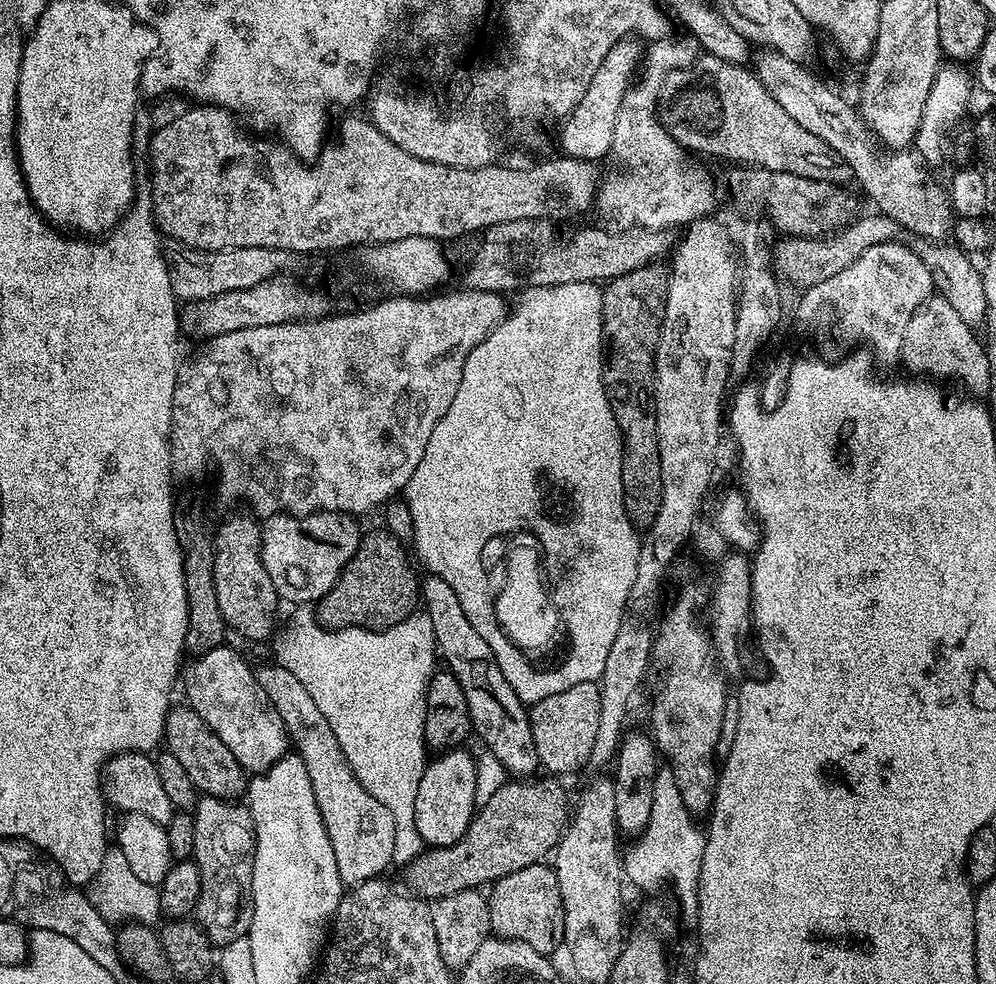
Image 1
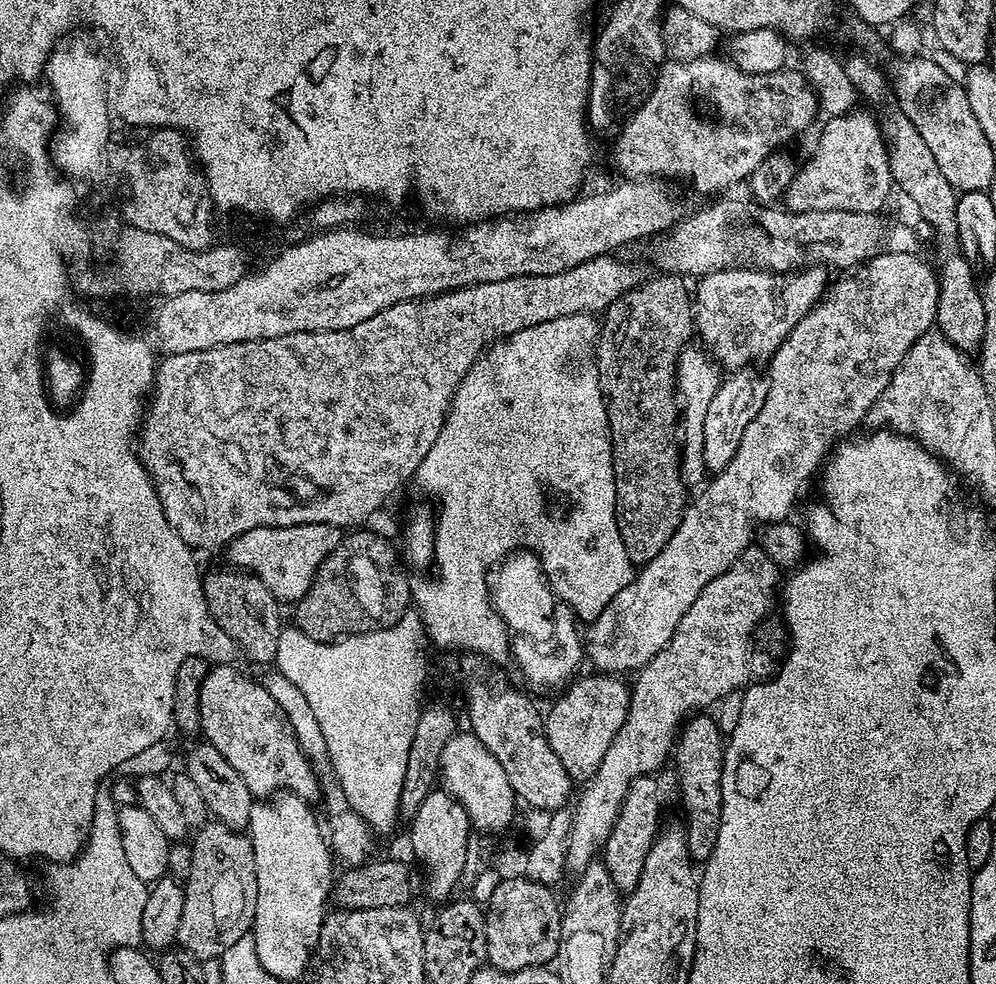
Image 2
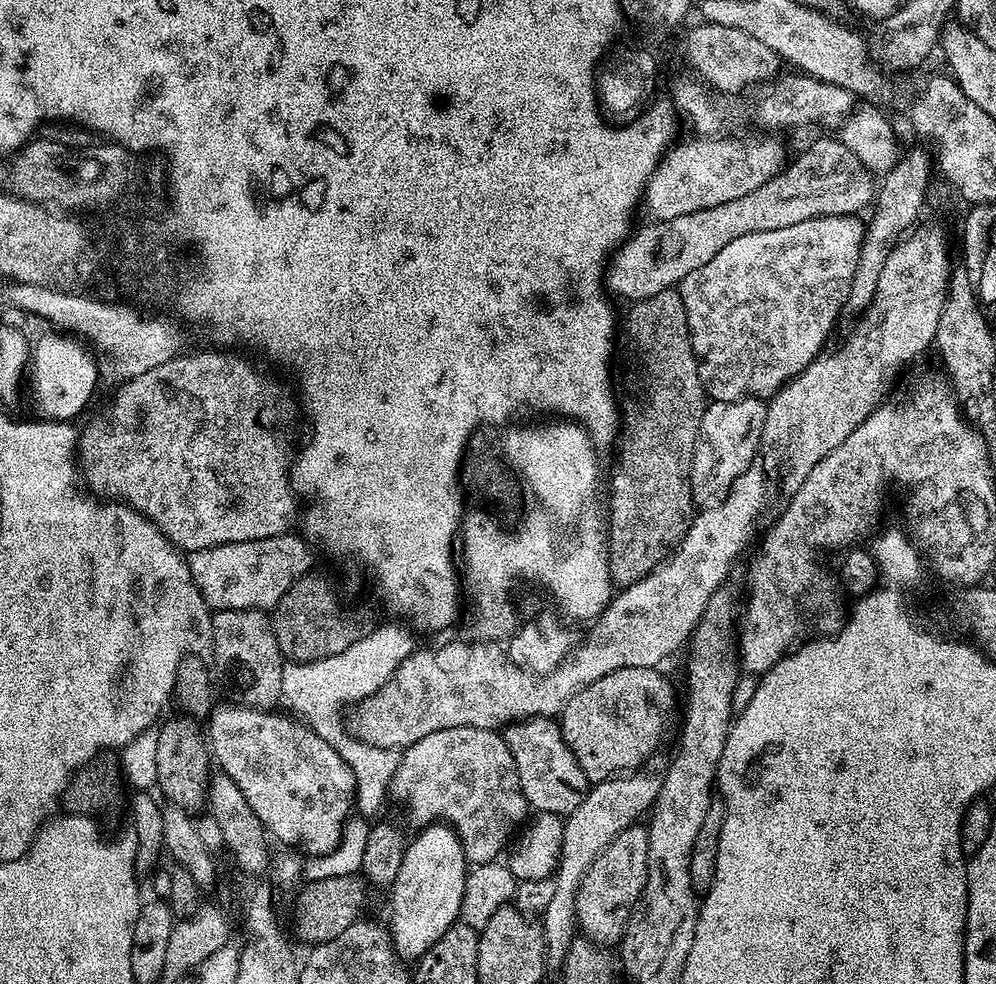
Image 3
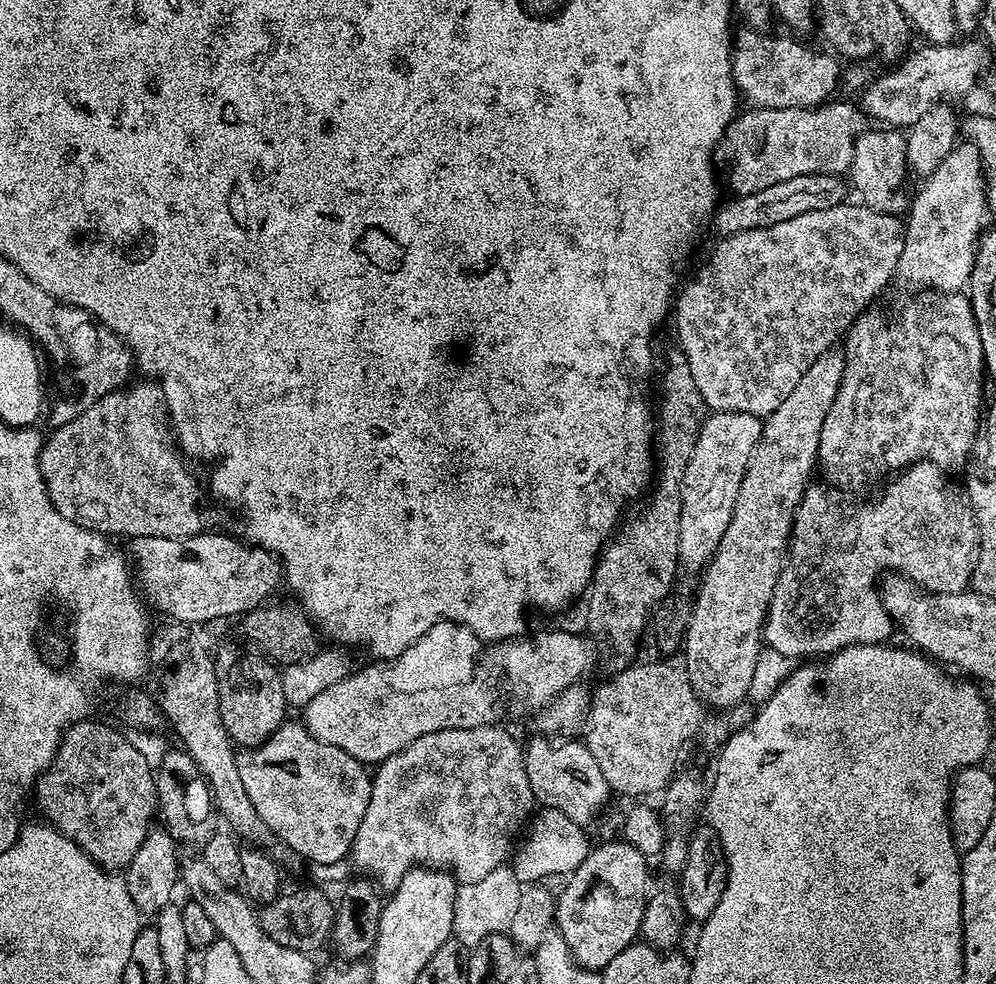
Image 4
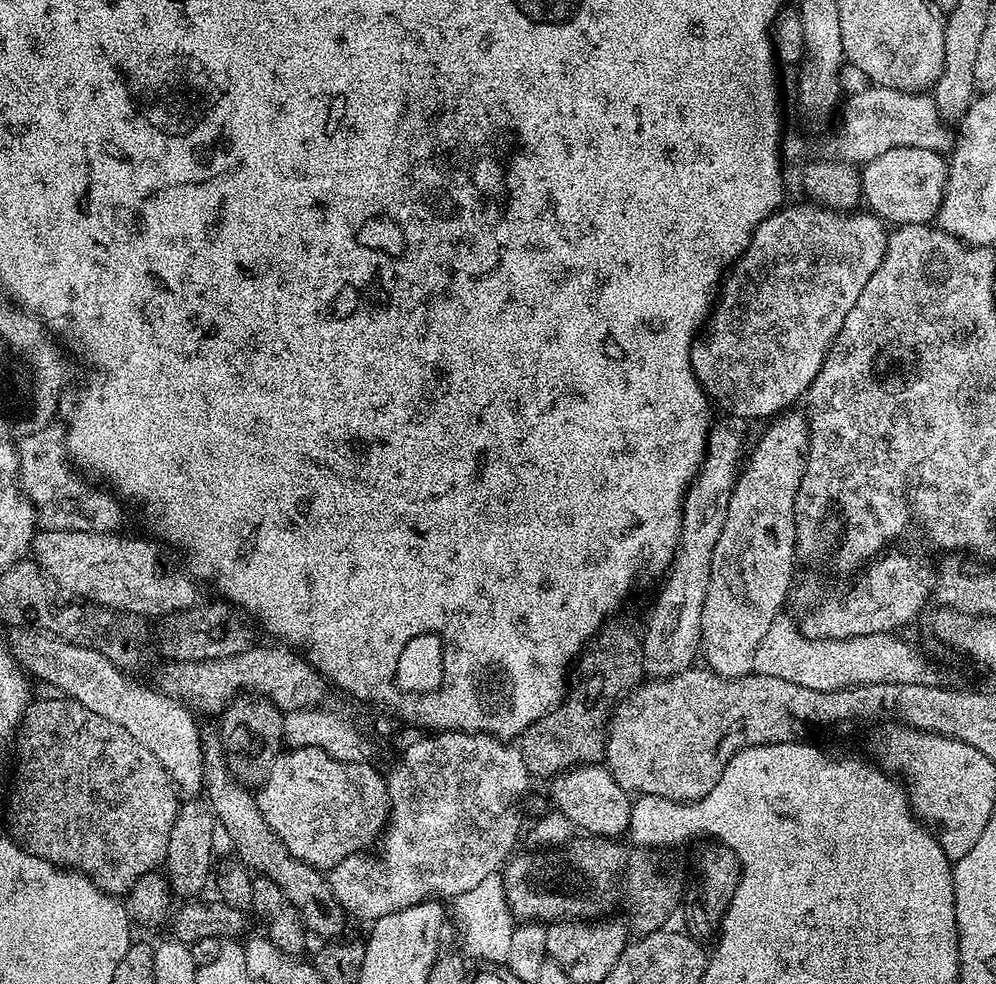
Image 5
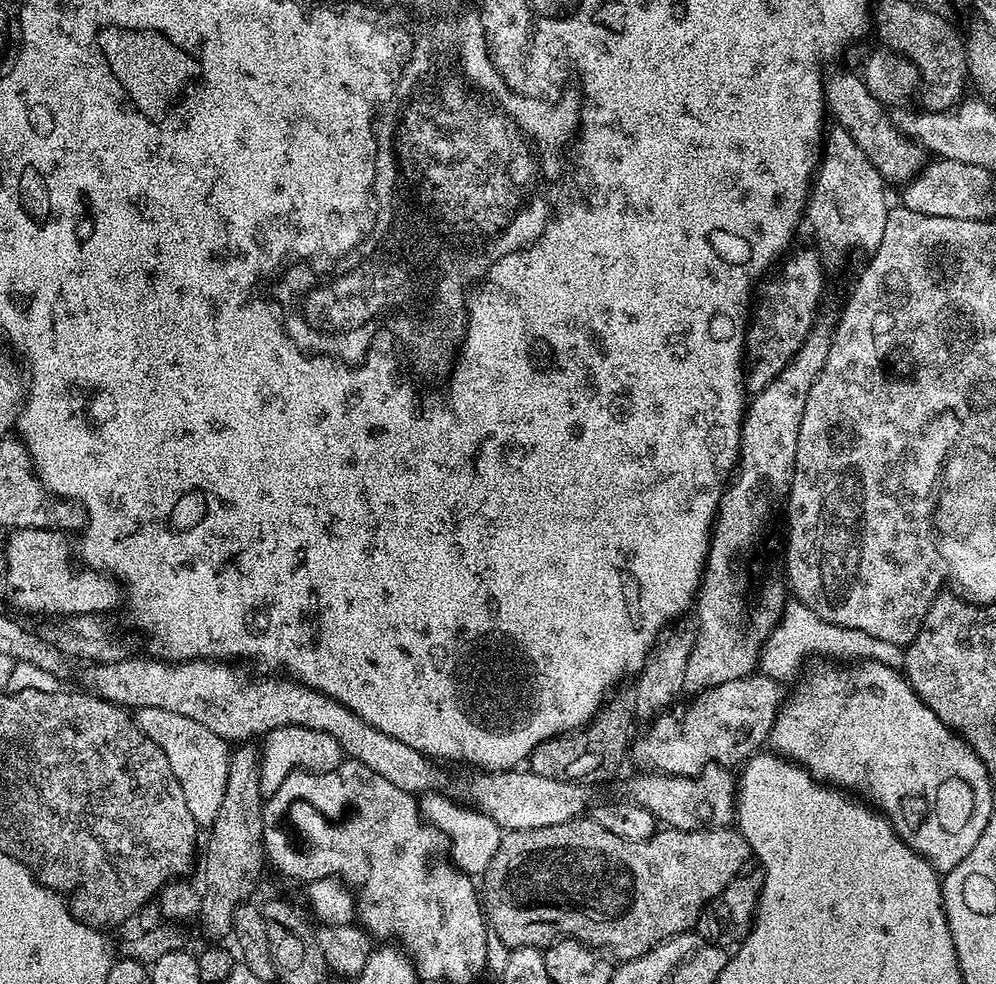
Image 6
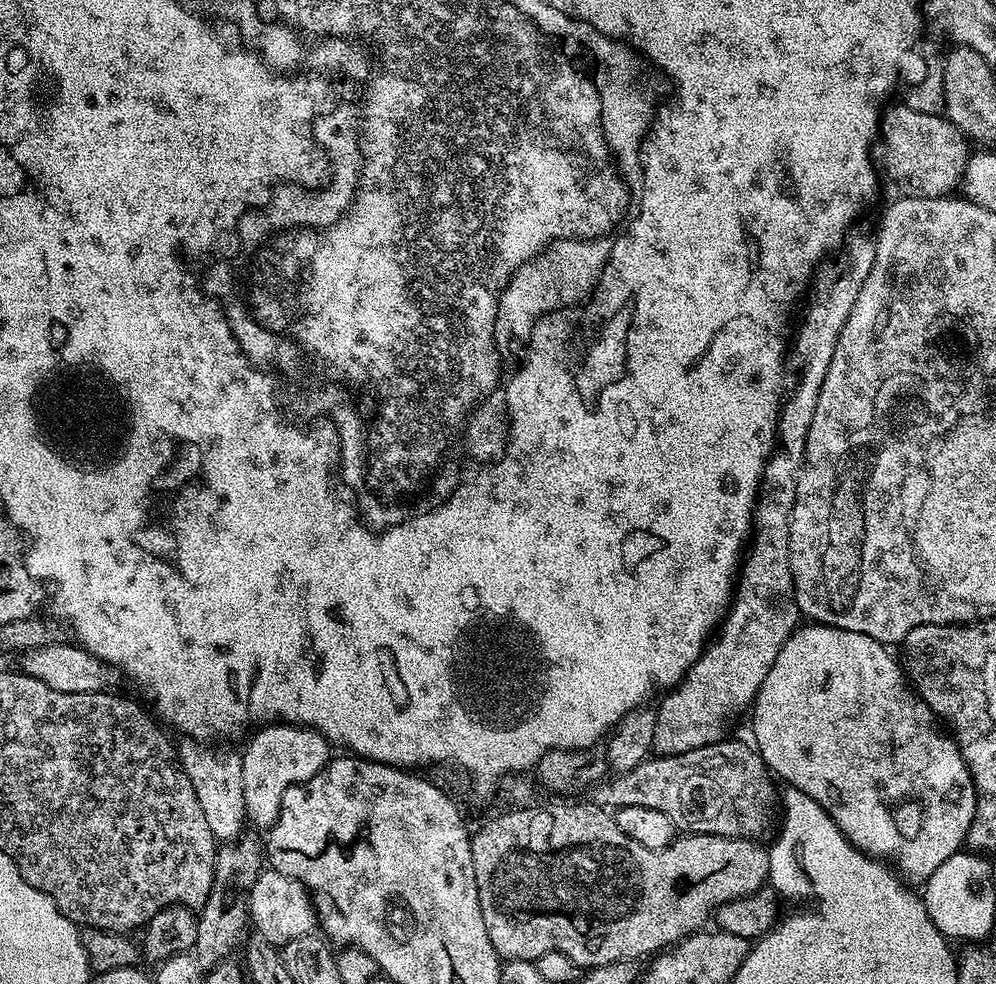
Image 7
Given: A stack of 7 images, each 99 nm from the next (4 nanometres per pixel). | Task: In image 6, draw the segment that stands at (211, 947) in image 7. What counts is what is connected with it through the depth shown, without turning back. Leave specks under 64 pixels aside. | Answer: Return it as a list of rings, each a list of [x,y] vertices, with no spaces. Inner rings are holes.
[[[245,742],[231,749],[226,794],[218,816],[211,824],[208,845],[202,848],[204,884],[200,893],[198,924],[208,936],[233,931],[236,908],[245,903],[266,868],[264,850],[264,791],[260,785],[260,748]]]

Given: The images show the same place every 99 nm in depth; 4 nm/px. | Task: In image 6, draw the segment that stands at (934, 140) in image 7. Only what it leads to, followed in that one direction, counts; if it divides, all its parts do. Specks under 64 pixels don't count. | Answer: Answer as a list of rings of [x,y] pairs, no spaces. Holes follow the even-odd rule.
[[[834,70],[827,73],[824,79],[824,99],[827,111],[838,118],[839,127],[850,132],[859,148],[871,164],[878,170],[880,176],[889,183],[907,183],[922,168],[926,162],[925,151],[913,140],[902,136],[893,119],[886,116],[887,109],[880,100],[874,98],[864,85],[861,75]]]

